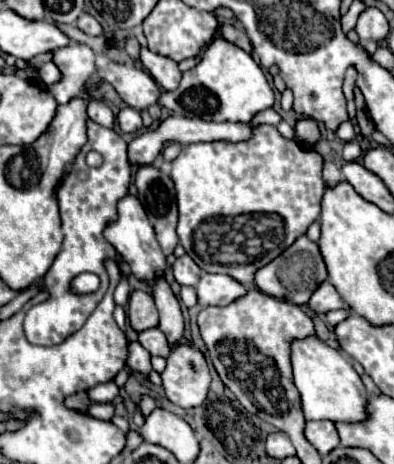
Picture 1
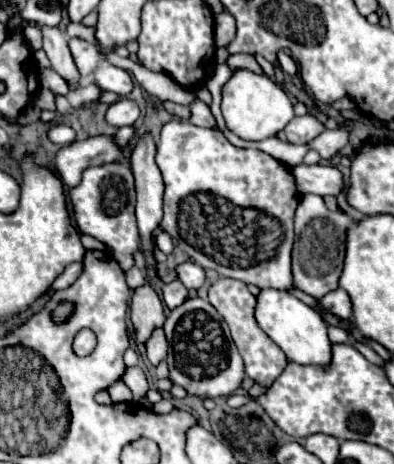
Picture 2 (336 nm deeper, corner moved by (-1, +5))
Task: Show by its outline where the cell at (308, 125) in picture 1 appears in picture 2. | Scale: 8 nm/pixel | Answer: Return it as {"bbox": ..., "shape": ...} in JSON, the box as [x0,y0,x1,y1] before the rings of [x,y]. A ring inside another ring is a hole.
{"bbox":[277,51,298,74],"shape":[[[279,51],[277,54],[277,60],[280,68],[288,74],[298,74],[298,66],[296,62],[285,52]]]}

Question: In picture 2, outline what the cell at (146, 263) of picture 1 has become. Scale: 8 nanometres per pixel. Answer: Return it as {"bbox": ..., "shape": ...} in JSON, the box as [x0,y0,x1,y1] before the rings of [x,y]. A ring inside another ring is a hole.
{"bbox":[68,161,140,271],"shape":[[[116,161],[116,163],[106,163],[102,167],[86,169],[82,183],[74,189],[68,189],[68,199],[74,209],[76,227],[82,233],[88,233],[94,239],[102,241],[106,247],[110,247],[122,271],[132,269],[134,253],[140,251],[140,235],[134,217],[136,195],[134,195],[134,177],[130,167]]]}

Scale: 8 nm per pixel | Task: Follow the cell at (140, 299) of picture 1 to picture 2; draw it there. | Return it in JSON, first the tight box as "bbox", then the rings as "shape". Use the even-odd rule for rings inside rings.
{"bbox":[130,285,164,343],"shape":[[[142,285],[134,291],[132,303],[130,303],[130,313],[132,313],[132,325],[136,331],[136,339],[140,343],[146,343],[148,337],[156,327],[164,325],[164,309],[162,301],[156,295],[156,291],[150,285]]]}

